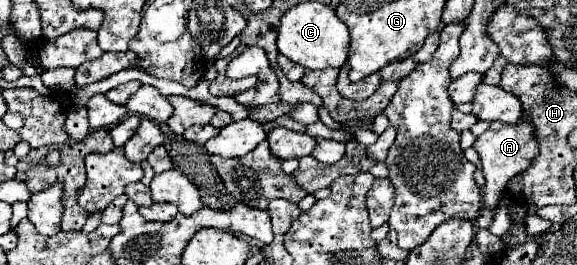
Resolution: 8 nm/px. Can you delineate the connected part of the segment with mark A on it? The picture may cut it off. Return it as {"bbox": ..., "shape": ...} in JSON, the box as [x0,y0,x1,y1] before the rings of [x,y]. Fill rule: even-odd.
{"bbox":[473,121,539,229],"shape":[[[495,121],[495,123],[491,123],[491,127],[483,135],[477,137],[473,149],[479,153],[479,157],[483,161],[483,175],[485,175],[485,181],[487,181],[487,185],[483,187],[485,207],[479,215],[479,219],[475,219],[475,225],[479,229],[487,229],[491,225],[493,207],[497,205],[497,201],[499,201],[505,185],[509,183],[509,179],[513,179],[515,175],[525,171],[533,163],[533,159],[539,155],[539,147],[537,147],[537,141],[535,141],[535,127],[527,121],[519,121],[519,123],[513,123],[513,125]]]}

